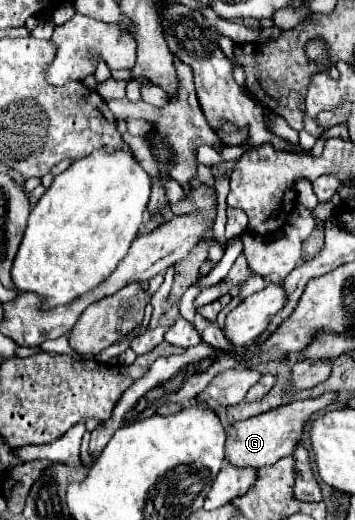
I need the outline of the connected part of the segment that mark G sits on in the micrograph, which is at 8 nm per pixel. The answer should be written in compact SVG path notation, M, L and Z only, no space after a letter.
M324 393L314 399L280 405L276 409L270 409L266 413L260 413L256 417L244 419L244 421L234 421L226 429L226 461L234 467L256 467L258 469L264 465L272 465L278 459L290 455L292 447L296 447L296 443L302 437L308 417L312 413L328 407L330 403L334 403L334 399L336 399L334 393Z

